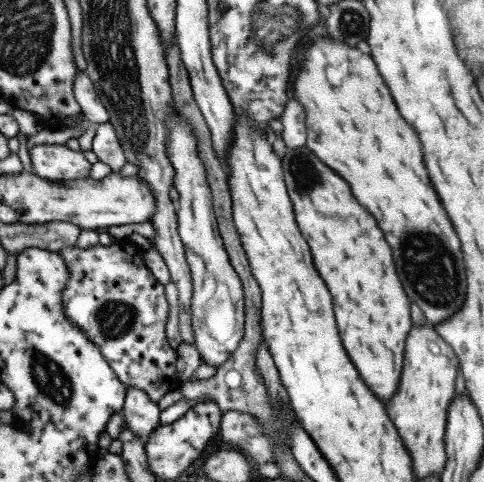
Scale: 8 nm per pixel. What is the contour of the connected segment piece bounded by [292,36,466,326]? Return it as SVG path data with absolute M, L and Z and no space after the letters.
M319 36L303 48L301 62L292 90L306 112L305 146L355 186L355 198L377 220L393 252L407 298L419 307L427 323L435 326L449 320L463 306L466 274L459 240L425 174L417 134L397 114L367 54Z

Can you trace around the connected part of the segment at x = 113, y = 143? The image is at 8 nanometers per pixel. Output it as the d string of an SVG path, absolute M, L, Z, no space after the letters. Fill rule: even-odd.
M110 122L98 125L92 152L101 162L109 164L113 172L121 170L128 161L117 131Z

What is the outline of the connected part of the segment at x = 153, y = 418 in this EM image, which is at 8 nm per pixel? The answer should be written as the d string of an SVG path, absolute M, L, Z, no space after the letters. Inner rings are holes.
M128 388L123 413L127 428L143 440L149 440L149 435L153 435L161 423L162 410L159 404L153 402L150 395L140 388Z

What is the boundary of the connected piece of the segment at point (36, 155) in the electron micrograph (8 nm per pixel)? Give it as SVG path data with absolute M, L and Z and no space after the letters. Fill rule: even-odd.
M38 144L29 150L29 156L32 163L33 172L41 178L50 181L68 181L80 178L89 178L91 172L91 162L85 158L83 151L73 150L66 144Z

